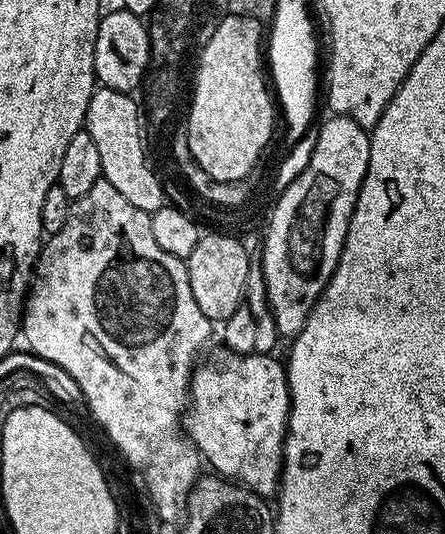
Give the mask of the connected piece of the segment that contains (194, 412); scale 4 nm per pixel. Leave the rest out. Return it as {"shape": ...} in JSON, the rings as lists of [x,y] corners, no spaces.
{"shape":[[[222,352],[191,374],[185,432],[218,476],[244,485],[261,498],[274,498],[283,471],[283,440],[291,410],[287,370],[275,355]]]}

